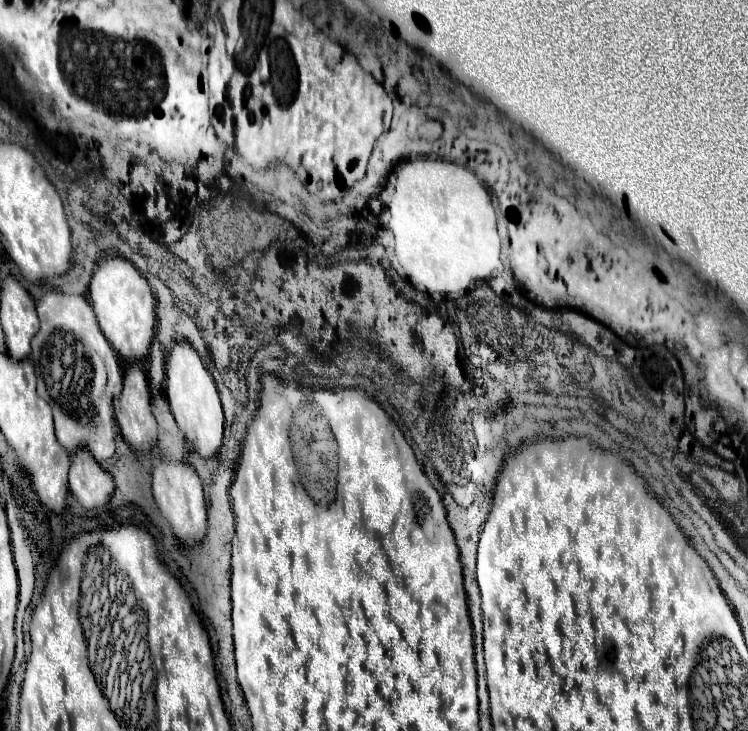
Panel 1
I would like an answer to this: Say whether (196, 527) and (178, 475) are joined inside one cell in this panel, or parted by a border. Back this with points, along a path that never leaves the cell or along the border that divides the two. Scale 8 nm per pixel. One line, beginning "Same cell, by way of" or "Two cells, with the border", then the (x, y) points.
Same cell, by way of (188, 529)

